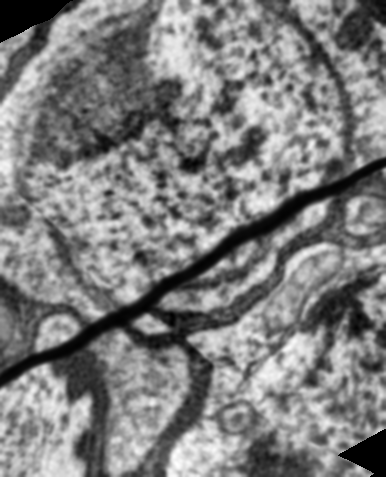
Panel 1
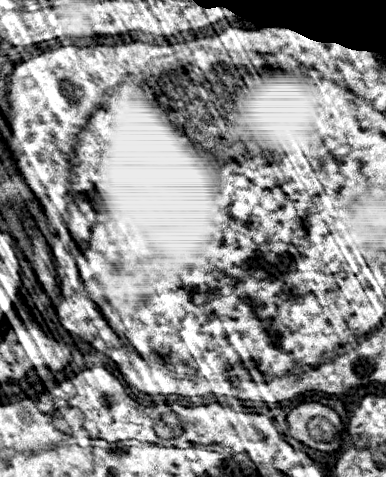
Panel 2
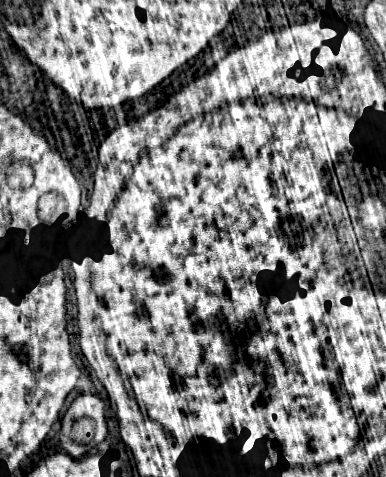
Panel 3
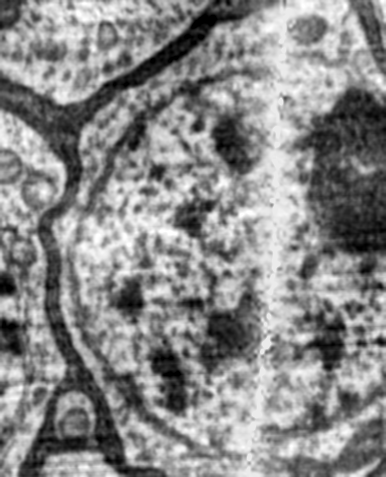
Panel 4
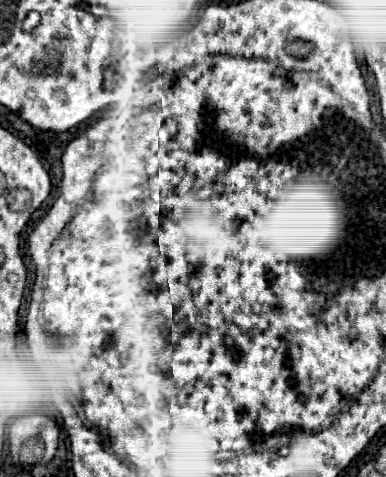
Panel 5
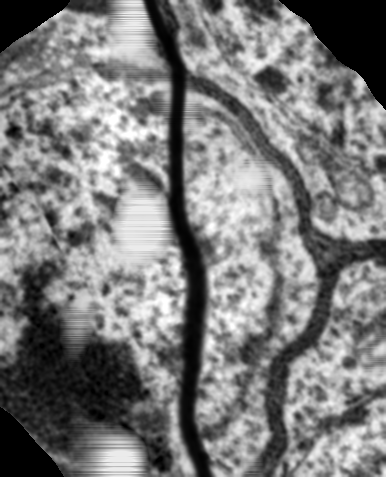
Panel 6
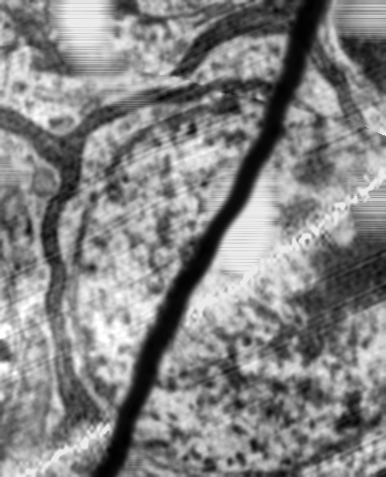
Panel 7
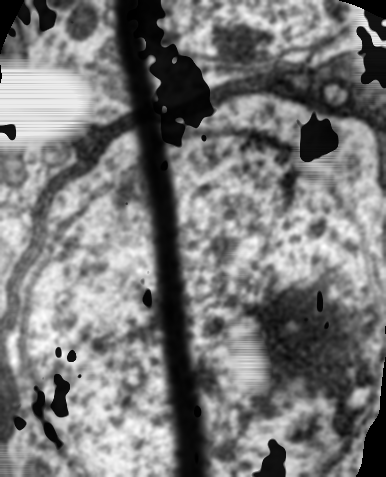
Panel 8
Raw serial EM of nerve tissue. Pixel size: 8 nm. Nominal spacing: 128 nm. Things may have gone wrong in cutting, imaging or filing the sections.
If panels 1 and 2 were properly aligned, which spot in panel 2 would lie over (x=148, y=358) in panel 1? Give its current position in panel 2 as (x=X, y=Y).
(x=51, y=330)

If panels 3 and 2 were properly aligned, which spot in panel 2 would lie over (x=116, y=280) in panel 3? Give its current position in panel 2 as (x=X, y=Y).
(x=193, y=360)

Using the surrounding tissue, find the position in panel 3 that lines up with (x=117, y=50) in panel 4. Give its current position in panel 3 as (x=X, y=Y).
(x=135, y=65)

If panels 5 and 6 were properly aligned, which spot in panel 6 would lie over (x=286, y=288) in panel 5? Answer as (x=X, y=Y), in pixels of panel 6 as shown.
(x=70, y=301)

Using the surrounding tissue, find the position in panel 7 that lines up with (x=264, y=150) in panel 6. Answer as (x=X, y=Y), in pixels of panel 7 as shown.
(x=67, y=274)

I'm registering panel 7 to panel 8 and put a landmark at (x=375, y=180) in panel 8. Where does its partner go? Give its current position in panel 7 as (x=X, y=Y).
(x=313, y=71)

